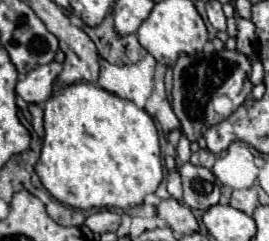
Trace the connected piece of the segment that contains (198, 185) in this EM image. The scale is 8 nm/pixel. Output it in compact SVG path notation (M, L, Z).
M184 164L180 170L182 188L184 188L184 202L190 208L206 210L220 202L220 188L216 184L214 174L204 166Z

